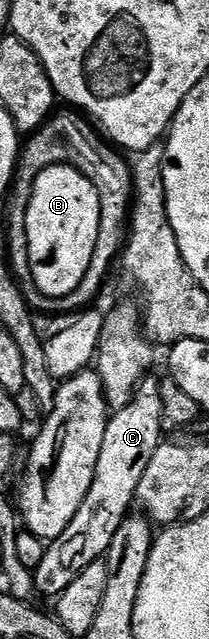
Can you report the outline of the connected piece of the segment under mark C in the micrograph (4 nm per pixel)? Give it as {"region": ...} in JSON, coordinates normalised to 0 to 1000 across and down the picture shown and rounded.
{"region":[[[756,590],[689,592],[646,606],[617,632],[517,653],[502,689],[483,689],[483,714],[464,714],[464,732],[445,739],[445,757],[426,757],[426,772],[388,795],[368,795],[368,808],[330,814],[330,826],[311,826],[292,839],[239,844],[196,883],[177,883],[158,894],[172,931],[273,933],[330,920],[330,914],[368,908],[388,889],[426,889],[426,883],[507,869],[560,826],[579,826],[589,815],[632,803],[656,757],[675,757],[675,745],[694,745],[694,732],[713,732],[732,707],[751,707],[789,685],[761,601]]]}

